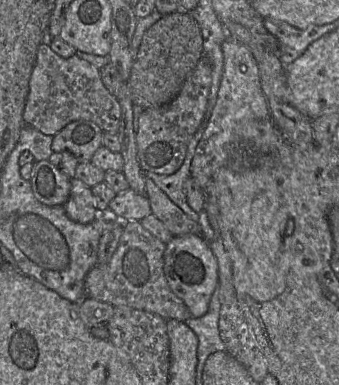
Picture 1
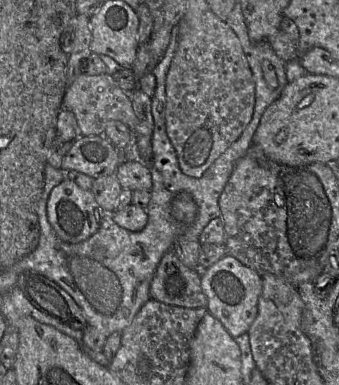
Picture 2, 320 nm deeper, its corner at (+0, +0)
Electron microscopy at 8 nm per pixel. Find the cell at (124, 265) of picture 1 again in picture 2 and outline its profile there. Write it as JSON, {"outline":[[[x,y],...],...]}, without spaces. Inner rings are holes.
{"outline":[[[171,249],[160,260],[150,284],[150,296],[158,302],[185,308],[206,308],[208,299],[201,288],[198,270],[186,266]]]}

